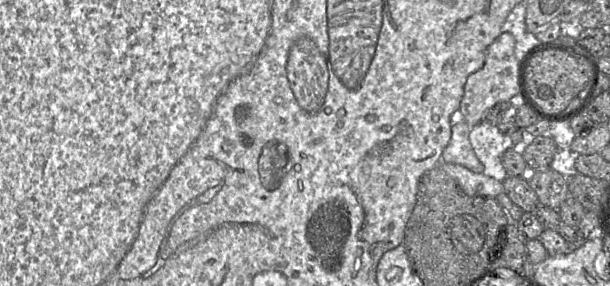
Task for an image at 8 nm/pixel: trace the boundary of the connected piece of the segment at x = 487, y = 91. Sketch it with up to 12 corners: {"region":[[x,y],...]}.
{"region":[[503,31],[466,80],[461,118],[471,127],[519,94],[515,39]]}

